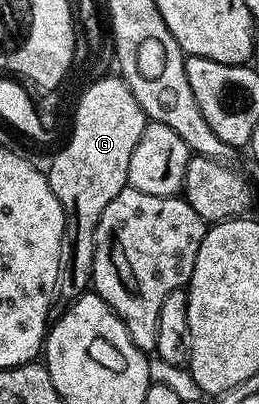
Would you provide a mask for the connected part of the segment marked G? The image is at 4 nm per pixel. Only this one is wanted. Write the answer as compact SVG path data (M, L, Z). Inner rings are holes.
M122 76L103 77L91 84L80 97L75 111L75 123L71 137L51 159L51 168L46 168L45 174L57 201L61 201L65 213L65 233L61 241L61 257L59 258L59 285L57 299L66 305L72 299L79 299L88 294L92 286L91 270L93 269L93 253L95 252L95 230L97 221L101 221L101 213L105 213L105 205L117 197L123 188L128 186L129 157L133 148L140 140L149 120L137 104L136 97L122 79Z

